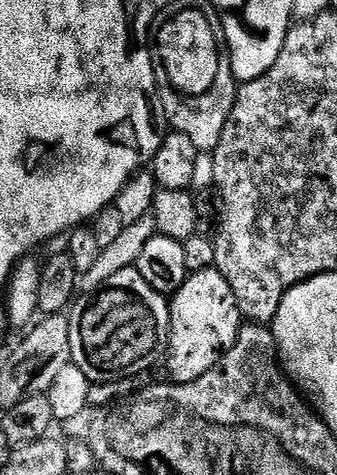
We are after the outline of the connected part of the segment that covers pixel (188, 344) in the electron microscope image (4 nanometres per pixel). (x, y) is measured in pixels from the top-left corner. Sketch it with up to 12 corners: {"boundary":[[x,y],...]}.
{"boundary":[[216,269],[170,298],[169,383],[206,376],[240,337]]}

